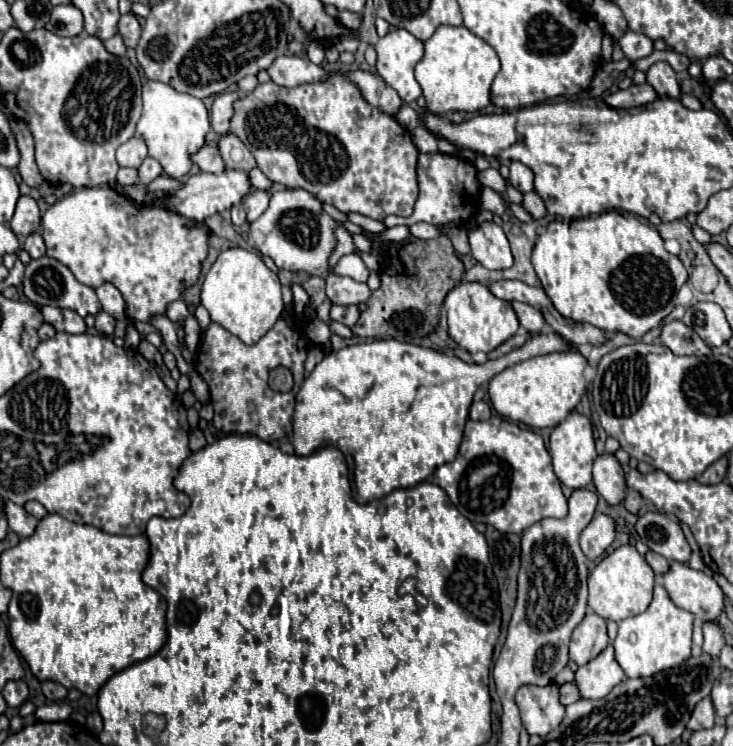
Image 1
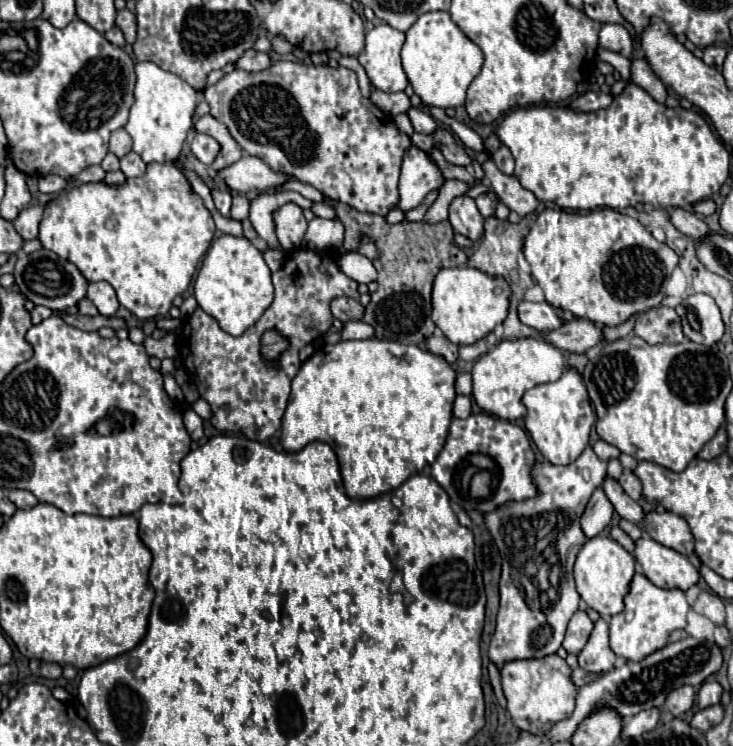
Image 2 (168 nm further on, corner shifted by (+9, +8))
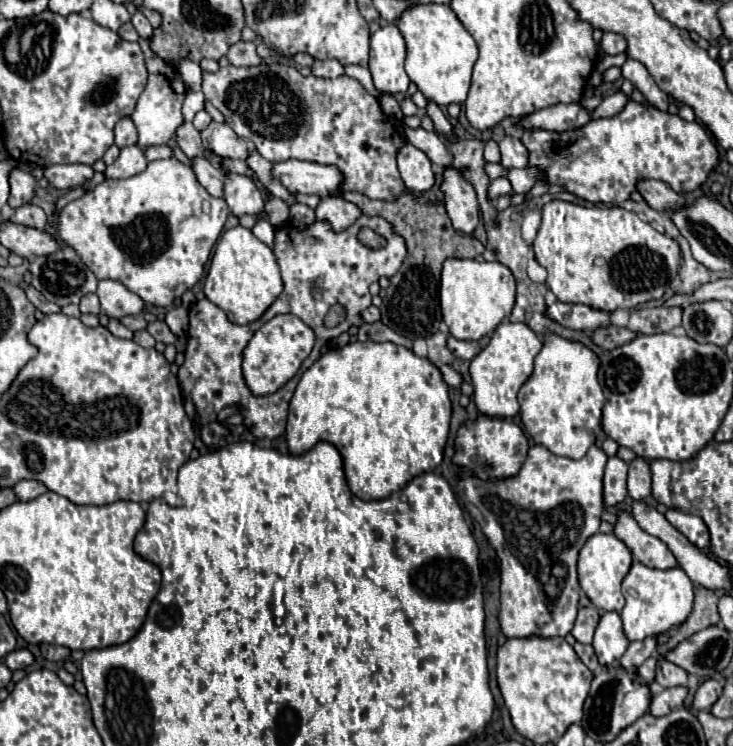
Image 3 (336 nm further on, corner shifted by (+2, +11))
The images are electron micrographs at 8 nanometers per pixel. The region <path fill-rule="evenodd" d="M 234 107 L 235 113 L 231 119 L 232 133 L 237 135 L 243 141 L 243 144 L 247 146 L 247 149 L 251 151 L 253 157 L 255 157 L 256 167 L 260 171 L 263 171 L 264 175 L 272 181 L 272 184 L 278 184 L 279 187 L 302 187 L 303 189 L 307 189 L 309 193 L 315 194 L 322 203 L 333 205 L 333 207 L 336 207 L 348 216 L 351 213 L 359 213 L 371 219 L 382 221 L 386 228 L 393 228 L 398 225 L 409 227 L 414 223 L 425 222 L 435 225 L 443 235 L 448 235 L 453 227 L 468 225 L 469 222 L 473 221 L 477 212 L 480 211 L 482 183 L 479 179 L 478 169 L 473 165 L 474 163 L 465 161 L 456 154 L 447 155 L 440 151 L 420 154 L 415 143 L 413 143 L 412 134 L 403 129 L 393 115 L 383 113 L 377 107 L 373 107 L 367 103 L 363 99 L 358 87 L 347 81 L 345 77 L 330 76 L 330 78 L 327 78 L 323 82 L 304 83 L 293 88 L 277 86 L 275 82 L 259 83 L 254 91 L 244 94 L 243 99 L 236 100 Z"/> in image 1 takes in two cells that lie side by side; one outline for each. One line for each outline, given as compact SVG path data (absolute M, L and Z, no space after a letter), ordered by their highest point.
M330 76L323 82L304 83L298 87L288 88L277 86L275 82L259 83L251 93L244 94L243 99L236 100L234 104L235 113L231 119L231 131L237 135L247 149L255 157L256 167L263 171L264 175L272 181L272 184L278 184L279 187L307 189L309 193L315 194L322 203L333 205L342 213L350 215L359 213L377 221L383 221L388 215L398 215L399 217L410 217L414 211L414 205L419 196L419 180L417 177L417 165L420 151L413 143L412 134L403 129L395 120L393 115L383 113L377 107L371 106L363 99L358 87L347 81L342 76Z
M440 151L429 154L419 154L417 177L419 180L419 196L417 196L414 211L410 217L388 215L382 221L386 228L407 226L425 222L435 225L443 235L448 235L453 227L468 225L480 211L480 195L482 183L478 169L474 163L465 161L456 154L447 155Z

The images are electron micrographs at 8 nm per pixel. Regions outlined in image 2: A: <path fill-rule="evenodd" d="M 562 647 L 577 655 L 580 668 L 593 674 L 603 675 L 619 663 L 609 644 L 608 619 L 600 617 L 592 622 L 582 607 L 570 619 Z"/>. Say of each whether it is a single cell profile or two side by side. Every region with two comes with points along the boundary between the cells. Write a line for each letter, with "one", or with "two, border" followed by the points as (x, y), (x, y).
A: two, border (594, 622), (589, 637), (577, 655)

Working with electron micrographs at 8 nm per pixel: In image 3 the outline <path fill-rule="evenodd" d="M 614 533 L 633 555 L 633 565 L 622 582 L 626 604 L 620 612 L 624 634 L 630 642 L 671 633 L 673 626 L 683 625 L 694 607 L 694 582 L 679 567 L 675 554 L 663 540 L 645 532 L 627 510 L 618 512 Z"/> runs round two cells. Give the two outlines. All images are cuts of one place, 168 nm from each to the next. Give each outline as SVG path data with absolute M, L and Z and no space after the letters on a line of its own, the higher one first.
M627 510L618 512L618 522L614 524L614 533L631 550L634 561L656 570L678 568L675 554L663 540L645 532Z
M633 561L622 582L626 604L620 612L624 634L630 642L671 633L673 626L683 625L694 607L694 582L682 568L656 570L641 562Z

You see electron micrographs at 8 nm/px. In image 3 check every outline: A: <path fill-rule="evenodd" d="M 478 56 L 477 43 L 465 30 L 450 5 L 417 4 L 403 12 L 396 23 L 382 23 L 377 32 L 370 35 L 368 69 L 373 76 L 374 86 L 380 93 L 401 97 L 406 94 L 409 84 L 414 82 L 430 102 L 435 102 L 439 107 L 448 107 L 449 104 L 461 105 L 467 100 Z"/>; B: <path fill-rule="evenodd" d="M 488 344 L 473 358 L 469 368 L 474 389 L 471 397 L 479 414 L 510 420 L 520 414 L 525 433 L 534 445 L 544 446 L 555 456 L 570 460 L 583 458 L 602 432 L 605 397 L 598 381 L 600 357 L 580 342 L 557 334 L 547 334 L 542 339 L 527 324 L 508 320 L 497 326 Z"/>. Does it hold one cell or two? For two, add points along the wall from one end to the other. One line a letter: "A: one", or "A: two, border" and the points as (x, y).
A: two, border (396, 22), (405, 44), (404, 70), (411, 81)
B: two, border (543, 339), (542, 347), (534, 358), (533, 370), (518, 389), (517, 399), (520, 413)

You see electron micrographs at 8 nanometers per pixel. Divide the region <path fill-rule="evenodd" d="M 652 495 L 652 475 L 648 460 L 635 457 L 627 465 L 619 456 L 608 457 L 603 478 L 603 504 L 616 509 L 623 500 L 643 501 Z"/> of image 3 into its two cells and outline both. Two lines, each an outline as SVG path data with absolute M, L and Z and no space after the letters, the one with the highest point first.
M619 456L608 457L603 478L603 504L605 508L616 509L619 502L628 500L628 465Z
M635 457L628 464L627 486L631 501L643 501L645 497L652 495L652 475L648 460Z

